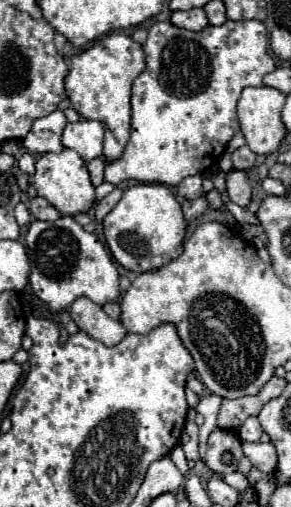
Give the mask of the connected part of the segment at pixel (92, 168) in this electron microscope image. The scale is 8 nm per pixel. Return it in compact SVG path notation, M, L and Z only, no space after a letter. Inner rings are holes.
M97 157L93 161L87 163L87 169L89 169L89 175L91 175L91 183L95 187L99 187L103 183L103 169L105 169L105 161L103 157Z

